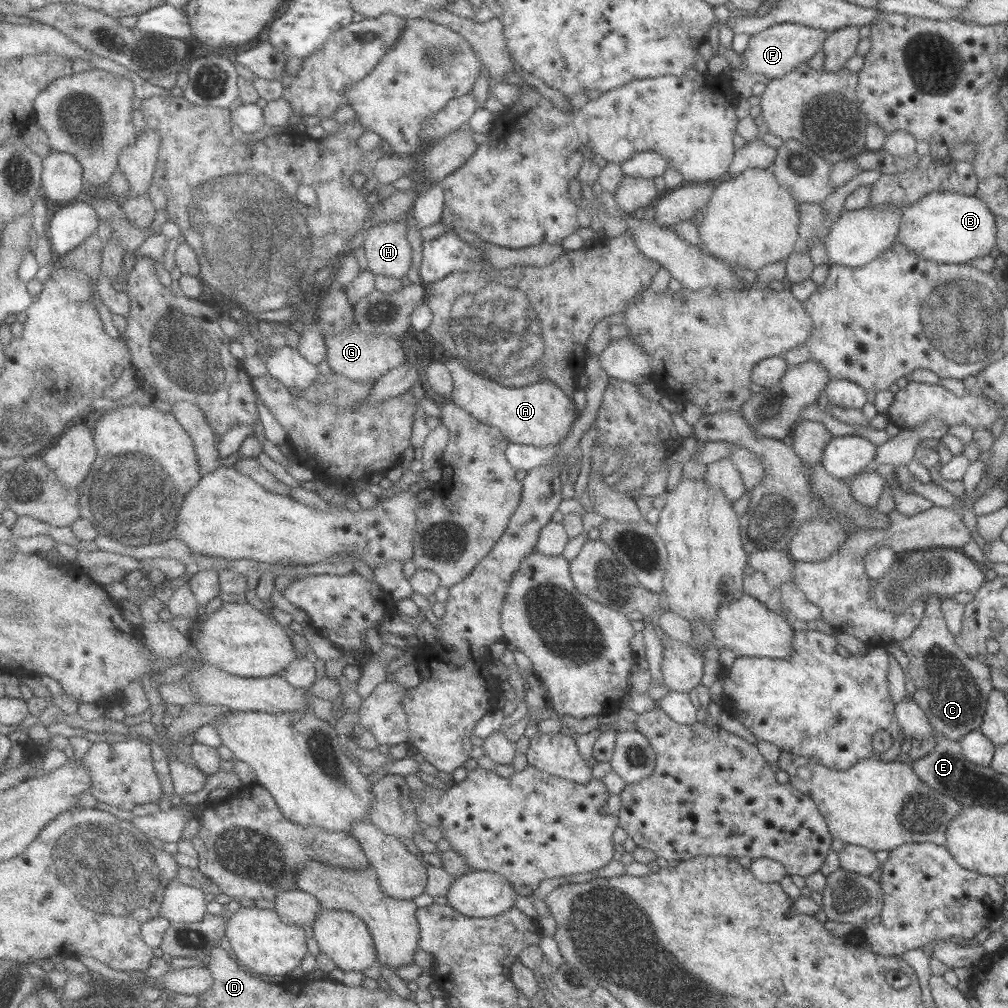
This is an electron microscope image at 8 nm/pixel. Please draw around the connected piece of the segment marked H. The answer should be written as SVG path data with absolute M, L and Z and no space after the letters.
M387 221L367 228L367 270L376 275L403 278L411 270L413 248L407 238L410 226L407 221Z

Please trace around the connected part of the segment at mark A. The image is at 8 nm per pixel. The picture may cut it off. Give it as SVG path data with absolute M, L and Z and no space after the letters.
M452 358L445 363L454 378L455 390L449 399L464 407L477 420L502 430L510 442L540 447L563 444L580 414L573 399L547 378L531 386L505 386L496 379L485 378L477 371L469 370L457 359Z

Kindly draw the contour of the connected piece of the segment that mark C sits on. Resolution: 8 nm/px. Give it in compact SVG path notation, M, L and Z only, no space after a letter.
M937 595L925 598L923 618L911 635L900 642L900 650L909 659L907 675L915 687L911 698L921 707L936 734L958 742L965 734L980 729L988 694L994 688L988 666L975 658L971 660L953 642L940 610L942 599Z

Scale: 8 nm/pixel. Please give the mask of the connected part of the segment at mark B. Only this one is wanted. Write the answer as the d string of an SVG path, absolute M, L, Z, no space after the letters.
M930 193L902 207L899 234L895 243L905 246L917 258L941 264L964 264L995 249L994 214L975 196L959 193Z

